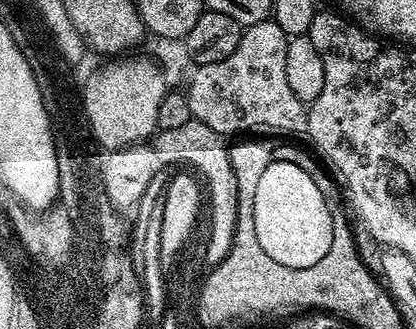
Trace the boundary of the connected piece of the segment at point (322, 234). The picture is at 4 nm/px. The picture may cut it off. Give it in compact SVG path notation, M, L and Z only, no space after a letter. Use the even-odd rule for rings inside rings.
M274 161L265 167L261 180L257 182L257 195L253 195L253 225L259 229L259 241L267 245L268 252L277 258L277 263L294 269L308 269L313 263L325 259L333 243L333 219L325 207L317 183L313 183L310 172L301 168L298 161Z

